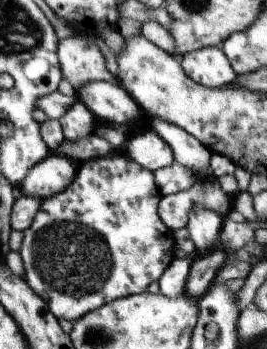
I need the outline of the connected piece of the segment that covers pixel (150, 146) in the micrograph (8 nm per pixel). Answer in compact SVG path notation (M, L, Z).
M150 128L137 136L128 136L126 151L129 159L152 173L175 162L173 150Z

